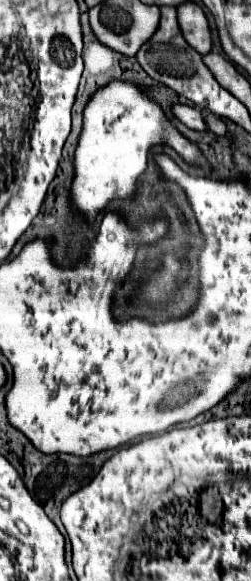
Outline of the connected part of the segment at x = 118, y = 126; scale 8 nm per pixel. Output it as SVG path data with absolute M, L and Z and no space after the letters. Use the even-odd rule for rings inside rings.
M113 80L109 86L95 92L85 108L83 132L75 152L75 180L71 186L73 204L89 220L93 220L111 200L134 199L135 180L145 172L147 154L157 142L171 144L189 164L209 170L209 164L201 156L199 148L175 130L173 122L165 118L161 106L145 98L139 86Z

